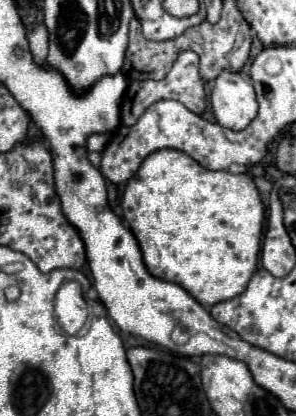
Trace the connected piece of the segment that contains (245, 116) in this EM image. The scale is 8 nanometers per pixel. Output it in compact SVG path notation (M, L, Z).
M229 70L217 76L211 92L211 104L217 122L229 130L247 128L259 110L253 84L245 76Z

